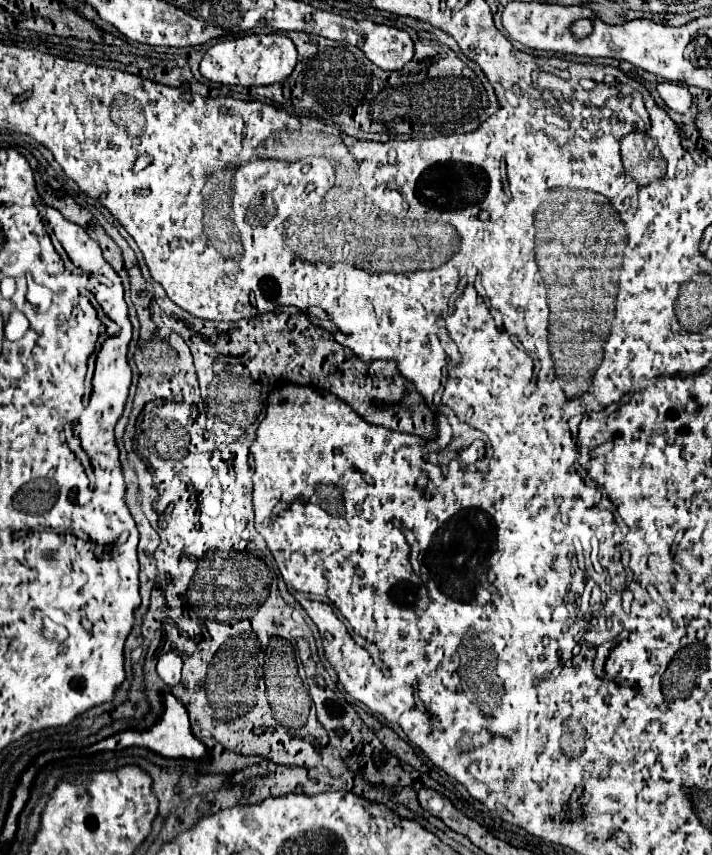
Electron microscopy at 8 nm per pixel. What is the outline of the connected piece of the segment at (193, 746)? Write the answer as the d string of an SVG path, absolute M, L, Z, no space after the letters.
M164 693L164 705L166 705L166 713L162 715L162 721L158 721L150 731L124 731L118 735L118 749L128 749L128 747L144 747L150 749L152 753L158 753L166 759L194 759L194 761L206 761L210 759L210 753L206 749L206 745L202 745L190 729L190 721L188 721L188 713L182 707L182 703L178 703L176 697L172 697L170 693Z

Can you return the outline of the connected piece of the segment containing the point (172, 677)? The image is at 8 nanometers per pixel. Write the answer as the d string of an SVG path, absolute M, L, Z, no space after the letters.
M170 652L158 657L156 670L168 687L176 687L180 683L182 666L182 658L178 654Z

